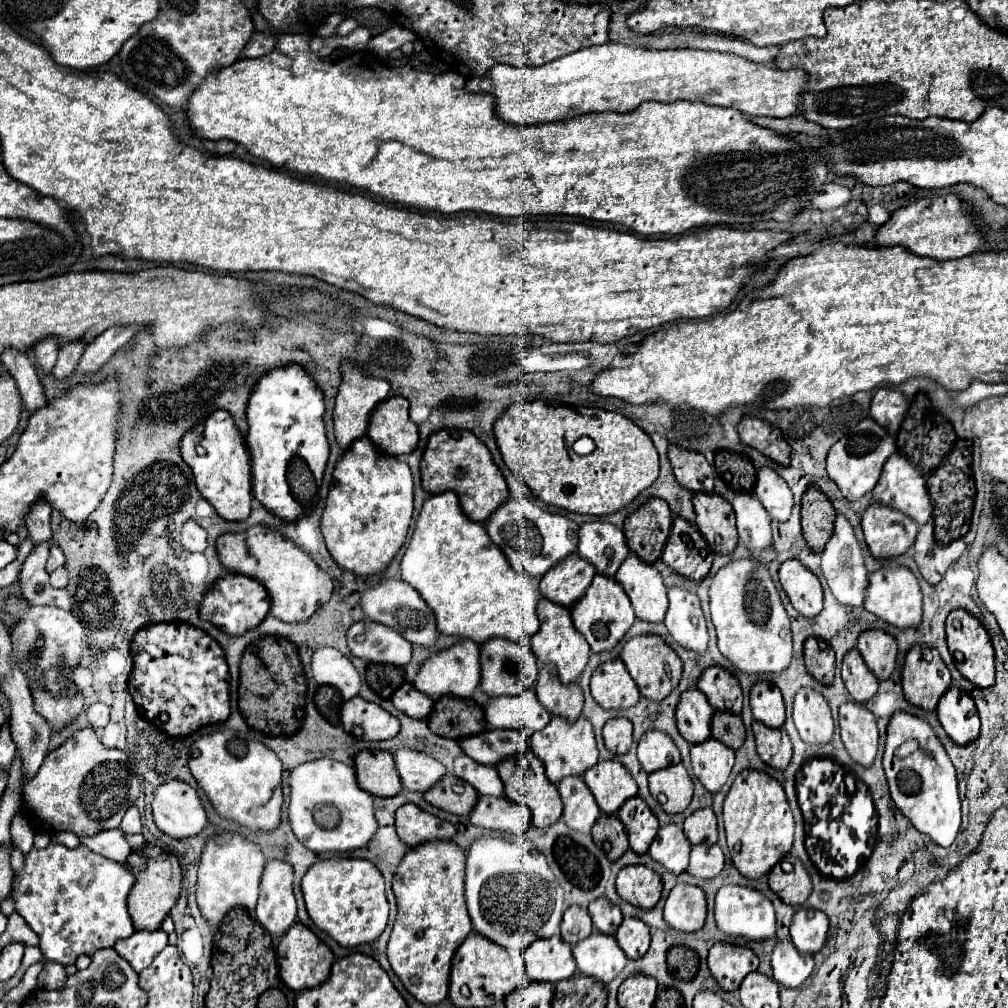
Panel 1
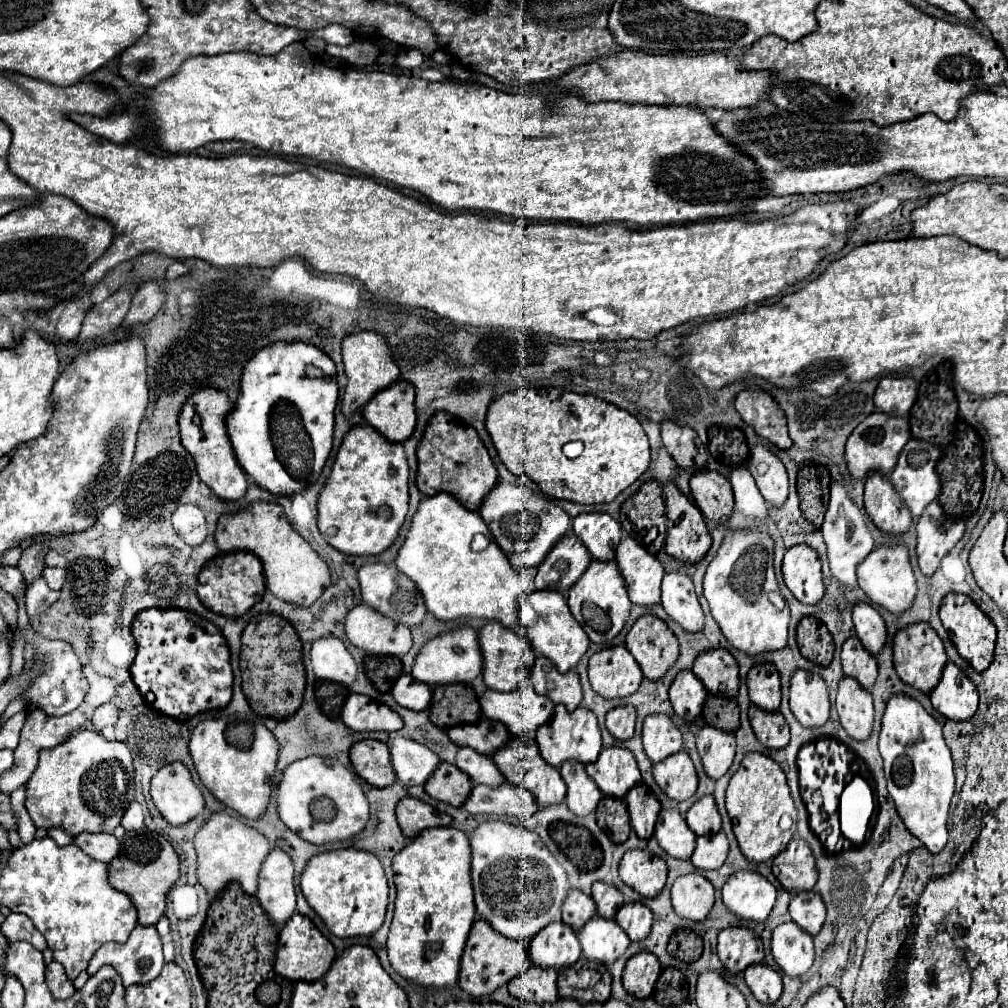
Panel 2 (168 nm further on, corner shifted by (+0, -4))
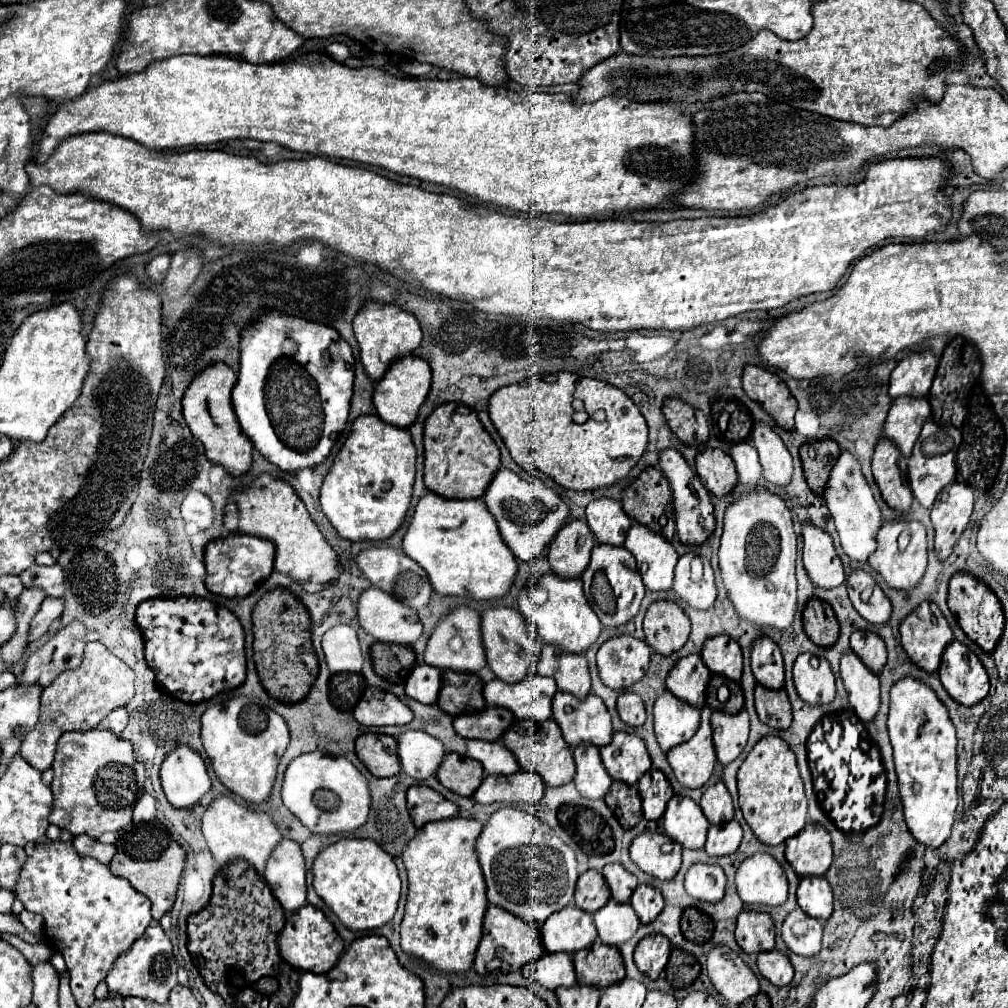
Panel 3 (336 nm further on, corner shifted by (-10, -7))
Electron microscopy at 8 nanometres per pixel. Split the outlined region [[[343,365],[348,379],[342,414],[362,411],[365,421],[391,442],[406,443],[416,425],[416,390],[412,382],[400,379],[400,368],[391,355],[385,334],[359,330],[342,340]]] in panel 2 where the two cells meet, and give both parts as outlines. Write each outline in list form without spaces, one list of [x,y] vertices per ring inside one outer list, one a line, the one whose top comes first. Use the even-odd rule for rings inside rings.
[[[359,330],[347,334],[342,340],[343,365],[348,379],[342,401],[342,414],[350,416],[362,411],[363,406],[376,392],[383,390],[395,380],[400,379],[400,368],[391,355],[385,334],[372,330]]]
[[[395,380],[362,408],[365,421],[391,442],[406,443],[416,425],[416,390],[412,382]]]

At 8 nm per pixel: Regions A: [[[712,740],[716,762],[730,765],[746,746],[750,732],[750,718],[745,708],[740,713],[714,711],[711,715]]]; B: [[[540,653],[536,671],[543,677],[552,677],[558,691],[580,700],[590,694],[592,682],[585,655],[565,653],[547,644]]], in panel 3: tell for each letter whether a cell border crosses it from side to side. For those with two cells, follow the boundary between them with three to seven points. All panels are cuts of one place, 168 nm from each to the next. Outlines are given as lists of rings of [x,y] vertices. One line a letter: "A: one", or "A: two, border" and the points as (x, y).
A: one
B: one

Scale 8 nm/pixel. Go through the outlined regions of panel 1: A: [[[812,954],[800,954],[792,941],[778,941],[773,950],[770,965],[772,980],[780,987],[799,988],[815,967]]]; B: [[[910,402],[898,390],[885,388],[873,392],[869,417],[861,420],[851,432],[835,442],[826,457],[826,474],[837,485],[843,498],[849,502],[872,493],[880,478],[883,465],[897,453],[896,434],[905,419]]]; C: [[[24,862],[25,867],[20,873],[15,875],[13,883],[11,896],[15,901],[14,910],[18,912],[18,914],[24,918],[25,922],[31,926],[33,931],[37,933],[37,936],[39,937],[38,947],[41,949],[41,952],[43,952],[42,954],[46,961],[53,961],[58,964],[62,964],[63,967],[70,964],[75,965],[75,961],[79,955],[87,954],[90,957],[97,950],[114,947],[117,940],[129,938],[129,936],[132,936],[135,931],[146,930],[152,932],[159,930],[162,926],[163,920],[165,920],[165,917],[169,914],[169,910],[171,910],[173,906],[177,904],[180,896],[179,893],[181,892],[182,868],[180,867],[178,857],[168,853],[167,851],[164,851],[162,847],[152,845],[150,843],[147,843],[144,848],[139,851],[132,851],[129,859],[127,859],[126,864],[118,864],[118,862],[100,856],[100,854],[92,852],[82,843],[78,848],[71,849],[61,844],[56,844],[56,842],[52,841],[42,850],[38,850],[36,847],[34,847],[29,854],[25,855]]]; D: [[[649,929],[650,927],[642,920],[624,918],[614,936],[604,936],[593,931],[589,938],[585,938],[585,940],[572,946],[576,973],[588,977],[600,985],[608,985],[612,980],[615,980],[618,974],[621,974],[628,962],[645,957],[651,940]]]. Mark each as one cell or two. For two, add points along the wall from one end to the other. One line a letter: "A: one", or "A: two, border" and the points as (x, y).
A: one
B: two, border (869, 417), (882, 426), (895, 437)
C: two, border (126, 864), (126, 867), (135, 878), (126, 901), (128, 915), (136, 930)
D: two, border (615, 935), (614, 938), (617, 945), (629, 961)

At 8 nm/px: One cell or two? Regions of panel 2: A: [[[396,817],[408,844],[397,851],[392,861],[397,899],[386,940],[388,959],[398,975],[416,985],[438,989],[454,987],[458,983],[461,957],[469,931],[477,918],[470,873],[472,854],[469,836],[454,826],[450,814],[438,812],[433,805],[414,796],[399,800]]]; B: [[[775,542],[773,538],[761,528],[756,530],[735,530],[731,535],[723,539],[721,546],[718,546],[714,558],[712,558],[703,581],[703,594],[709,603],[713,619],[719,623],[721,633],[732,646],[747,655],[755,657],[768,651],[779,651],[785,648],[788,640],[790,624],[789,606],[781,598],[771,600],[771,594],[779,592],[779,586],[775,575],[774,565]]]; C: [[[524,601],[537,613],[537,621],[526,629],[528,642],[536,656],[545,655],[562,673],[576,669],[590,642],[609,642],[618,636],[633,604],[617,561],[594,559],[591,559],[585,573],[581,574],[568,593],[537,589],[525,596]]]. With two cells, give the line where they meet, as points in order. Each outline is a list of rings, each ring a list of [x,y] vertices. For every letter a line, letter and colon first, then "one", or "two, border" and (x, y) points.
A: two, border (453, 824), (427, 827), (408, 839)
B: one
C: two, border (566, 594), (567, 605), (572, 616), (590, 641)

